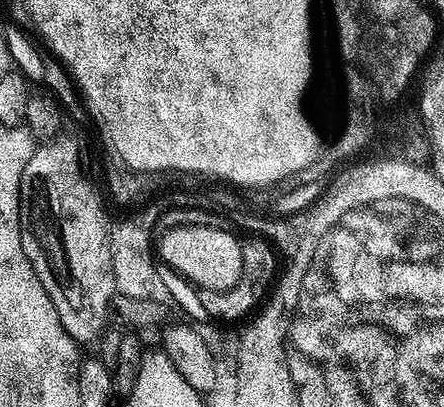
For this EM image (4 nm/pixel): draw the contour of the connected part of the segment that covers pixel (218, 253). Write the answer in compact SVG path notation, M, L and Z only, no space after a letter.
M176 226L158 240L158 257L165 266L168 264L174 272L193 281L197 290L226 291L234 287L242 275L241 238L235 235L235 232L212 226Z

